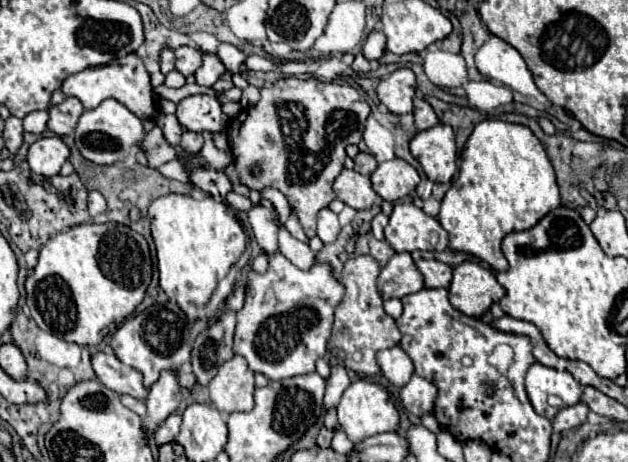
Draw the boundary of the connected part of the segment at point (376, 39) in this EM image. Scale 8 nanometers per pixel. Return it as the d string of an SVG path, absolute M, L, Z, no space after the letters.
M371 32L365 46L363 46L363 56L367 60L379 60L385 54L385 34L383 32Z

